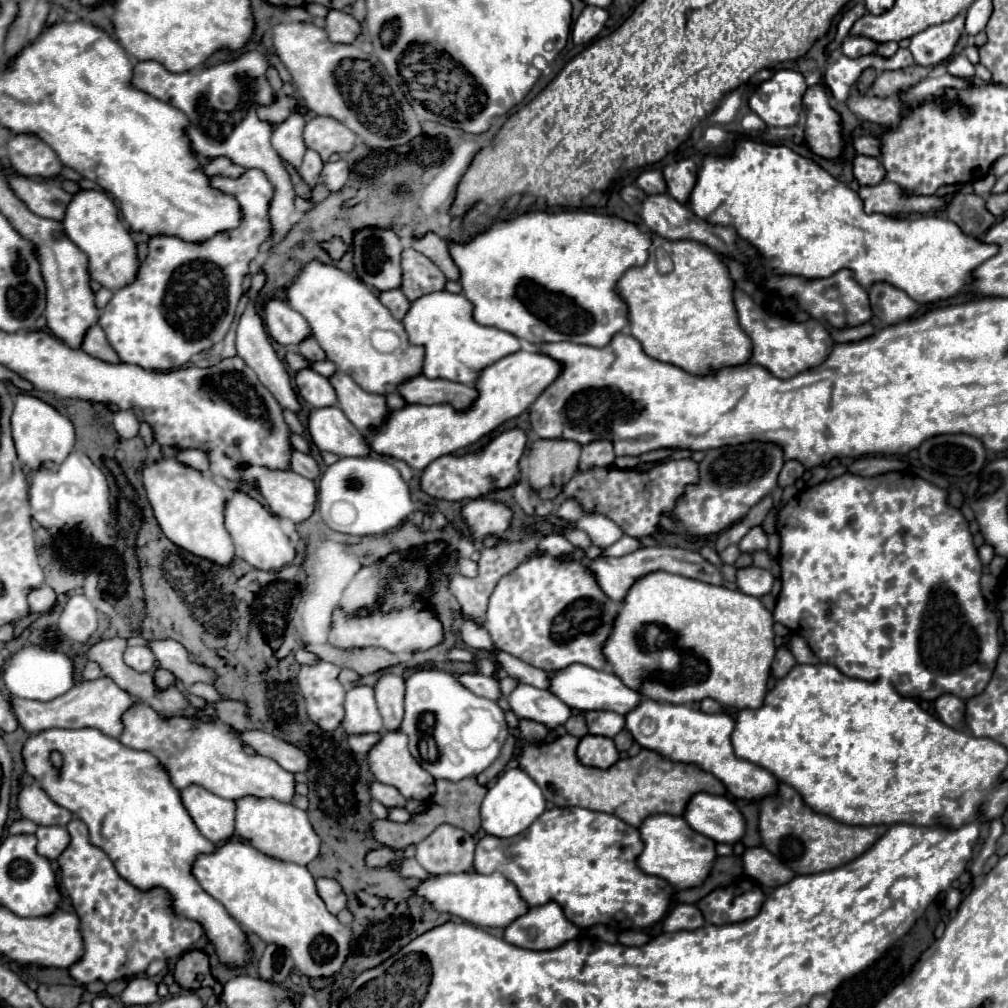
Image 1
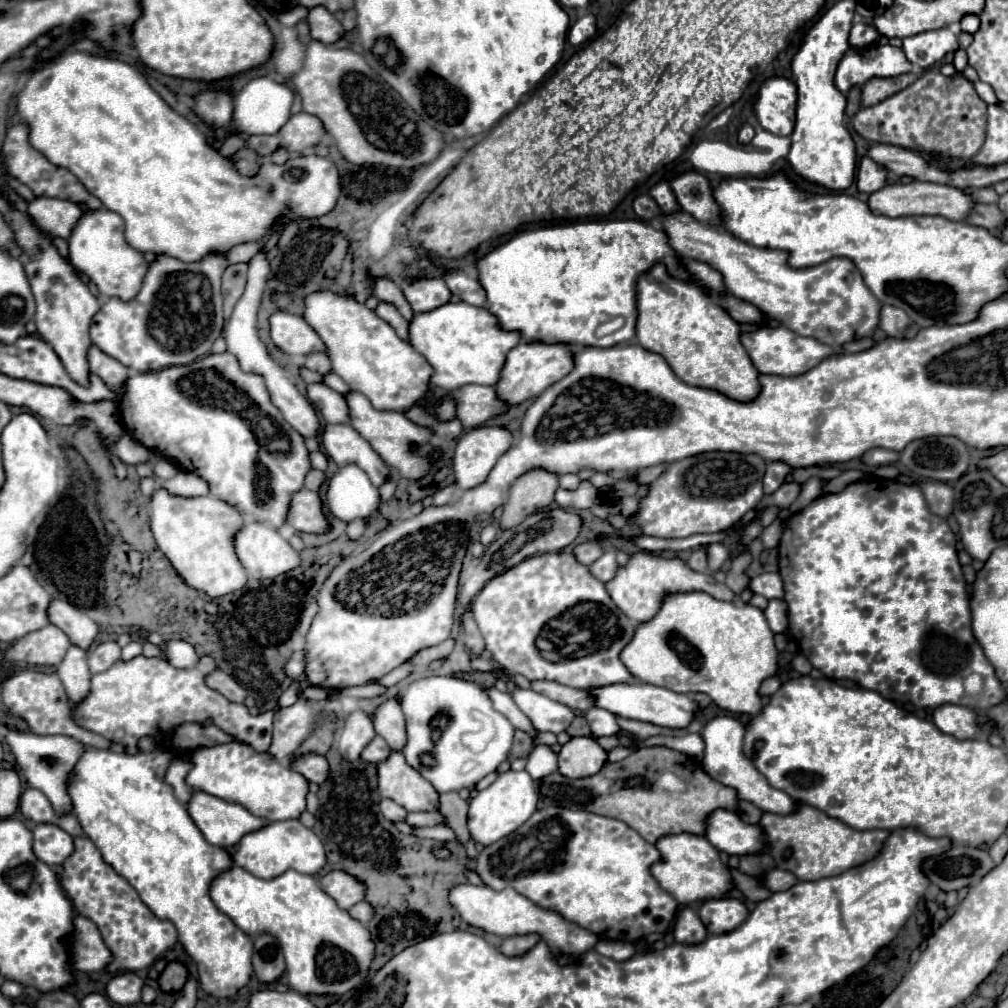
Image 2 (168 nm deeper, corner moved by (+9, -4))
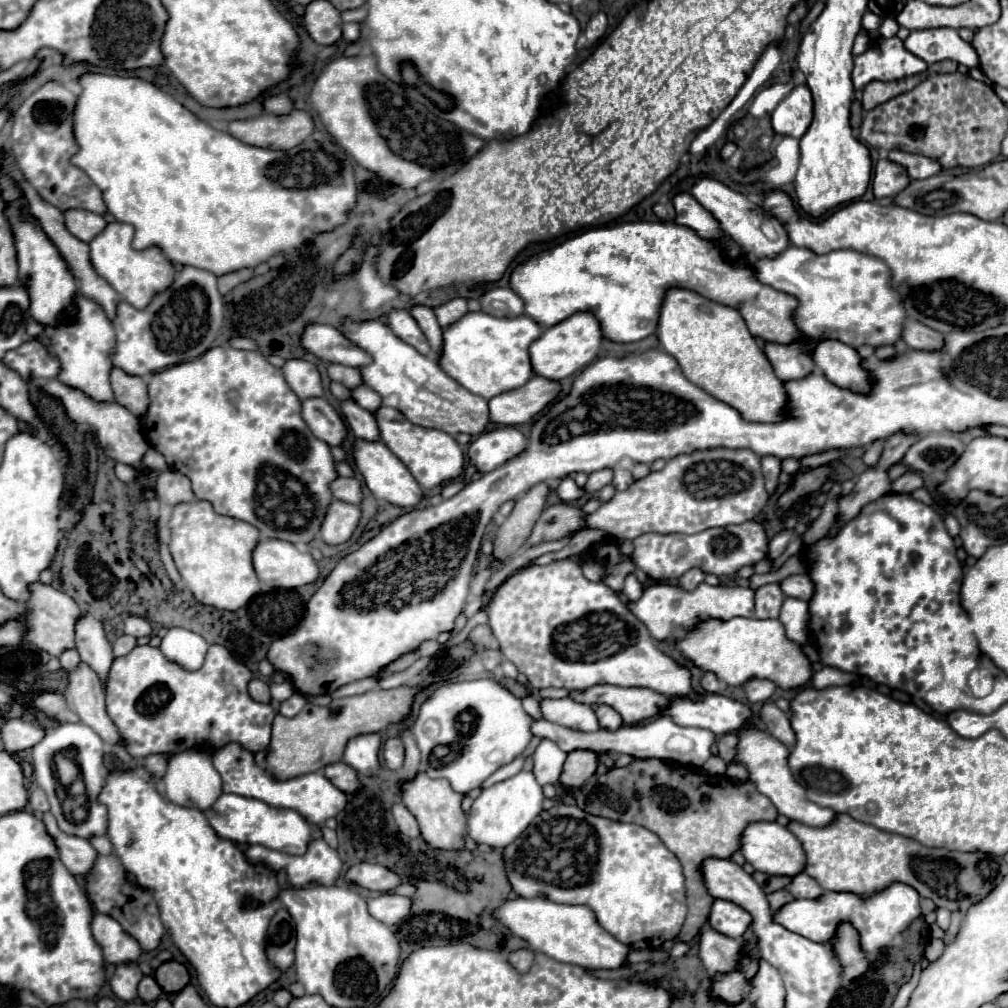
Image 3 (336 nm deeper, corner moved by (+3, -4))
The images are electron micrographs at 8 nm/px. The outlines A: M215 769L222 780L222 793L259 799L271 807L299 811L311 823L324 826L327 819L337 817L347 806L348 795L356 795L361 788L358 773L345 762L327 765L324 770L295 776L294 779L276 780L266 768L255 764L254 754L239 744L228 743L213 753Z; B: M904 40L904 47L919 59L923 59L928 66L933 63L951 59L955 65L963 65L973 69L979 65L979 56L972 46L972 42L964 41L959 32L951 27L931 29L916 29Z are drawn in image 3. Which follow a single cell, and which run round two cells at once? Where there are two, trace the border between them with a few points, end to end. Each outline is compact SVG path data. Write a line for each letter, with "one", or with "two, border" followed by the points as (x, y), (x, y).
A: two, border (324, 770), (323, 773), (336, 786), (348, 794)
B: one

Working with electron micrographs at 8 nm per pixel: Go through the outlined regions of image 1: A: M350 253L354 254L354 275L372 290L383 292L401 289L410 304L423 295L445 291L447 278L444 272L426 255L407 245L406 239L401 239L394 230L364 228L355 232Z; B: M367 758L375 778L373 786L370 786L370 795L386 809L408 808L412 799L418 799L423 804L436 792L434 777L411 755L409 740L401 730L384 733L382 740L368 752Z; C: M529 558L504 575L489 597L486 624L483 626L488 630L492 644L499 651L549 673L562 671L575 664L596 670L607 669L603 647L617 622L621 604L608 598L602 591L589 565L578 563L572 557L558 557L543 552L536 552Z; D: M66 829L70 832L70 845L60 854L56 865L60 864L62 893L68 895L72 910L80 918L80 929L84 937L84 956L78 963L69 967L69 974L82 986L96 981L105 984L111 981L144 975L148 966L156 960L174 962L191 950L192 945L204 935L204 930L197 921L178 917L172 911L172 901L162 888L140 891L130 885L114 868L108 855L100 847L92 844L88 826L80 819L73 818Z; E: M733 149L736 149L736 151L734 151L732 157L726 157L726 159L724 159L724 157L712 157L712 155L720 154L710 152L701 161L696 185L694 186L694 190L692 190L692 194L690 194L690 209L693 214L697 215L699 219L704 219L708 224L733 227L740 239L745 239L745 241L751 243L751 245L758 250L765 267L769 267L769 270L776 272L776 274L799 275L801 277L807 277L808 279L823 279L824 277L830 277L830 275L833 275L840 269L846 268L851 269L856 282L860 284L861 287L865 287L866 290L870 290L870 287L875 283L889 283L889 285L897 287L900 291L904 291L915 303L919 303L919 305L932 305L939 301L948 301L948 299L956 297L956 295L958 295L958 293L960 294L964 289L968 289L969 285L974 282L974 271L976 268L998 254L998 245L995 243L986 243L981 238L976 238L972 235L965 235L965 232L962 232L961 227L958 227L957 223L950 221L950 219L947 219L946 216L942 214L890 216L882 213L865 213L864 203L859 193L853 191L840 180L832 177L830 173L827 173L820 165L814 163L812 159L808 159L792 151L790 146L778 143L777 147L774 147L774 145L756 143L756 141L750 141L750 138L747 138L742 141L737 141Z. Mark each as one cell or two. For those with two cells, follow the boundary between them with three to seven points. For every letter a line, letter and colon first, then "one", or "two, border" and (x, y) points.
A: two, border (406, 244), (400, 253), (400, 268), (402, 270), (401, 288)
B: two, border (375, 780), (377, 779), (384, 784), (393, 786), (409, 801)
C: one
D: one
E: one

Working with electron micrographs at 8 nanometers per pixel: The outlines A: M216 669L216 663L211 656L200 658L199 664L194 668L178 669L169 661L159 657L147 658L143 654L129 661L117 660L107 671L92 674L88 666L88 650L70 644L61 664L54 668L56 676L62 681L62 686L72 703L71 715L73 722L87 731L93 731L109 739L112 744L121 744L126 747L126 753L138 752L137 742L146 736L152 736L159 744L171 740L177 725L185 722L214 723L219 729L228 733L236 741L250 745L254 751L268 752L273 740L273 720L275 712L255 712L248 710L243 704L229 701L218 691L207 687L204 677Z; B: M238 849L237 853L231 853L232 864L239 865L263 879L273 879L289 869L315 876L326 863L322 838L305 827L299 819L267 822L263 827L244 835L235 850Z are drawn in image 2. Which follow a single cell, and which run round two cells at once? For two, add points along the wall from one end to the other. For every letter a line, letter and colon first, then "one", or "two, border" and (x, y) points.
A: two, border (92, 674), (87, 693), (79, 702), (73, 705)
B: one

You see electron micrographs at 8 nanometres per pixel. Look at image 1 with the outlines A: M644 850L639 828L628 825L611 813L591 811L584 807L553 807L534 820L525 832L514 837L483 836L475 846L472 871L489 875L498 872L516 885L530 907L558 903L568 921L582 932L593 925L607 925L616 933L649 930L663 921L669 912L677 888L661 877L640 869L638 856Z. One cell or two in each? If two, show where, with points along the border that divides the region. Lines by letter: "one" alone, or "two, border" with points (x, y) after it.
A: one

